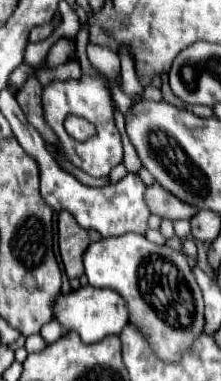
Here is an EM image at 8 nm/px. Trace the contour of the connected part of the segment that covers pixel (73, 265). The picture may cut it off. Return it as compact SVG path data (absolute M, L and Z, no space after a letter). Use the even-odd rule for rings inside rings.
M59 213L59 249L69 279L83 275L83 253L91 243L101 240L96 230L87 230L77 225L77 221L67 213Z

